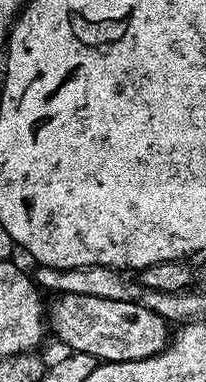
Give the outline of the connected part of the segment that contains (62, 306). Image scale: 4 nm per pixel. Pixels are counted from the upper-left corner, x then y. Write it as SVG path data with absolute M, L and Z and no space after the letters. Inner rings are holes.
M88 294L55 295L48 304L48 328L58 335L62 344L67 344L70 352L92 354L95 361L111 364L112 362L136 362L160 354L172 336L171 325L160 314L148 310L136 302L112 302L112 298L88 298Z

